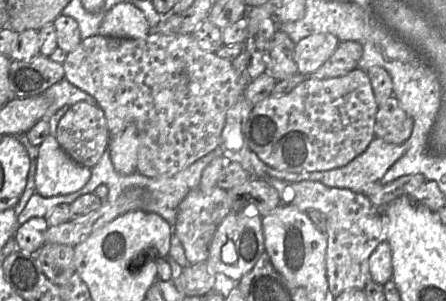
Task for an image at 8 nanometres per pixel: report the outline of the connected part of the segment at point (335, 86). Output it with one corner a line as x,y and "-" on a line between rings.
354,69
349,74
327,79
307,77
290,93
269,96
254,105
246,124
245,138
250,150
266,165
281,171
326,171
347,165
362,154
375,136
378,105
367,72

